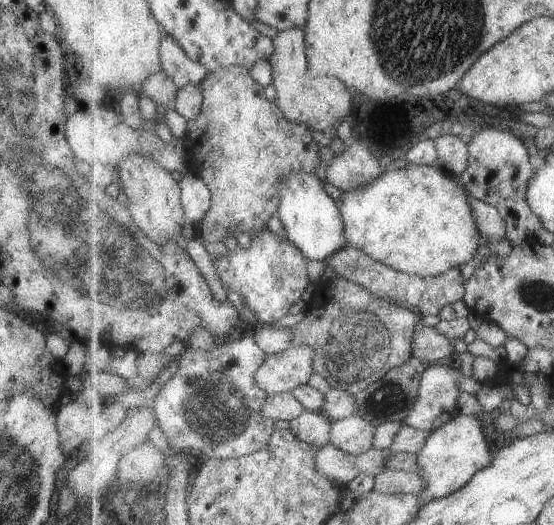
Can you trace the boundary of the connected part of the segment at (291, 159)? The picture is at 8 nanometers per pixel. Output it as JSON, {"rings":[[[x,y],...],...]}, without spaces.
{"rings":[[[233,66],[231,68],[221,68],[216,69],[215,71],[208,72],[206,78],[202,81],[202,90],[204,91],[204,102],[202,105],[202,112],[198,115],[197,119],[201,121],[215,121],[215,119],[226,119],[226,134],[221,135],[225,139],[215,139],[213,141],[213,151],[193,151],[197,155],[197,161],[195,161],[195,167],[197,170],[194,171],[200,178],[203,178],[203,181],[209,186],[209,189],[212,191],[212,202],[213,205],[211,209],[207,212],[207,215],[204,217],[204,220],[201,223],[202,239],[205,241],[225,241],[229,235],[235,237],[239,233],[249,233],[251,238],[255,238],[258,234],[261,234],[264,230],[267,230],[267,223],[273,215],[277,215],[280,211],[280,197],[282,188],[281,185],[284,183],[284,180],[295,172],[309,172],[309,173],[321,173],[321,147],[319,143],[313,139],[313,133],[309,129],[307,124],[298,124],[287,119],[285,112],[281,109],[281,106],[278,106],[274,99],[265,97],[265,86],[261,85],[258,81],[253,79],[251,71],[243,66]]]}

